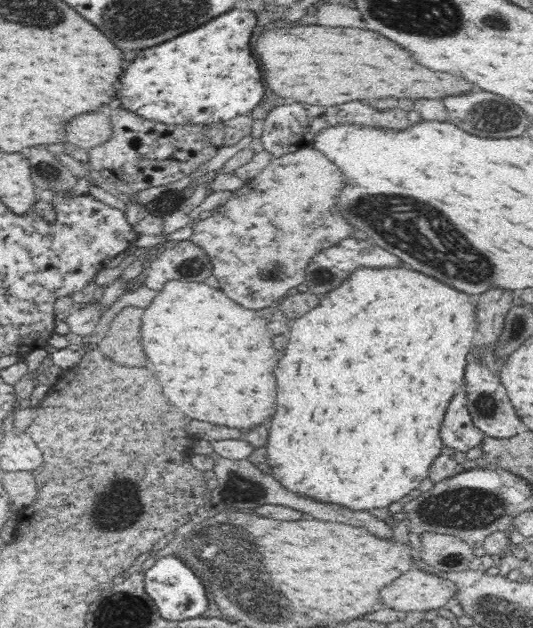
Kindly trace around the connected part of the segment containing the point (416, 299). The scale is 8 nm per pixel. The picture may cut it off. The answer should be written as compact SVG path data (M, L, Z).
M359 267L349 281L343 281L320 298L320 302L309 313L299 317L295 323L291 321L291 341L285 351L283 361L277 365L277 413L271 419L271 431L267 449L266 461L272 468L273 478L281 482L285 489L309 495L319 501L337 503L343 507L351 507L353 511L367 511L380 507L388 507L399 501L412 489L417 489L421 481L429 475L432 461L441 454L444 443L440 438L440 425L458 387L464 384L466 362L469 360L473 335L477 330L475 298L468 293L453 289L429 275L409 271L405 267L391 269L369 269Z

